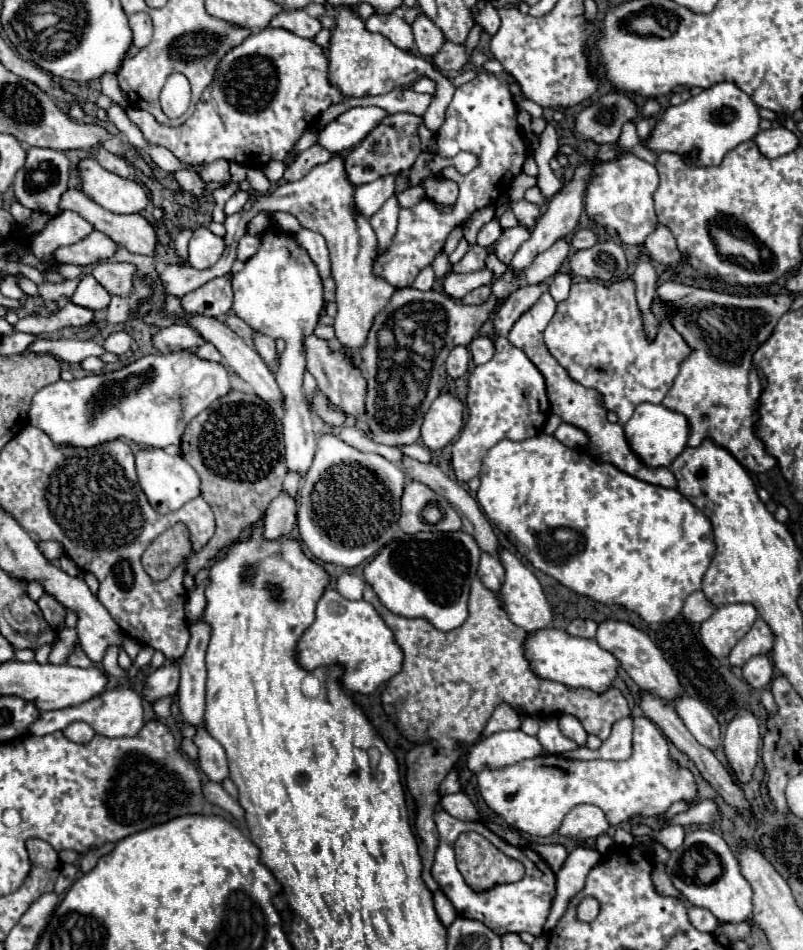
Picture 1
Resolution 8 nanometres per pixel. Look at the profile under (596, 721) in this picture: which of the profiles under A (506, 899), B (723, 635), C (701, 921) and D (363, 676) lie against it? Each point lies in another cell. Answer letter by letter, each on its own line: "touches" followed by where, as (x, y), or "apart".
A: touches (435, 851)
B: apart
C: apart
D: touches (393, 637)

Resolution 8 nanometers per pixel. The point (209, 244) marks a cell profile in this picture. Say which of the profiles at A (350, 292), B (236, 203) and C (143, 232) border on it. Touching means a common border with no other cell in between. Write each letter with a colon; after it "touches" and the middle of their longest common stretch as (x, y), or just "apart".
A: touches (213, 264)
B: apart
C: apart

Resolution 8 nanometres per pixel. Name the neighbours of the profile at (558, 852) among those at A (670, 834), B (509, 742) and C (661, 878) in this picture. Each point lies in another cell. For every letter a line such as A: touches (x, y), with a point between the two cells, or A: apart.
A: apart
B: apart
C: apart

